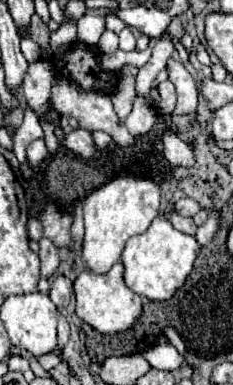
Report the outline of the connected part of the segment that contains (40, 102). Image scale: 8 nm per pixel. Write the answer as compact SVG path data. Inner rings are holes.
M35 61L29 65L27 77L23 81L23 95L27 99L29 109L39 115L41 119L45 119L47 123L55 123L55 137L59 141L65 139L61 125L59 125L59 113L51 107L51 95L47 95L47 81L53 79L53 67L49 65L49 61Z

